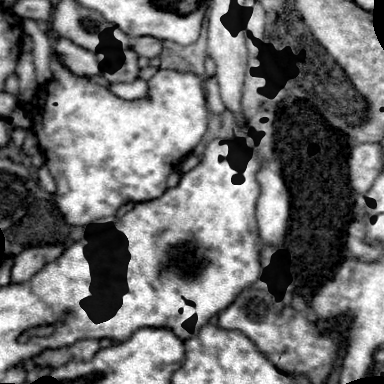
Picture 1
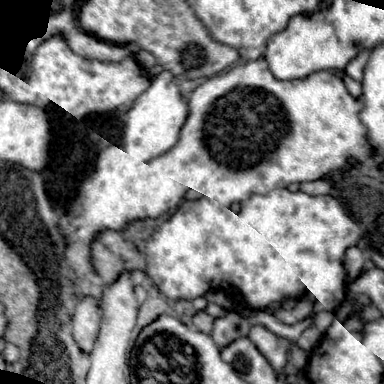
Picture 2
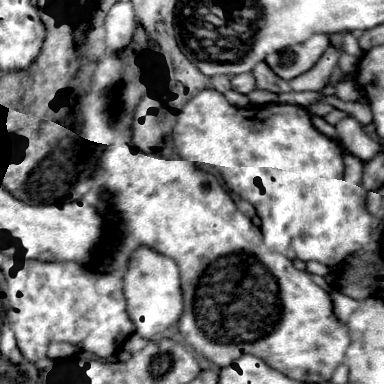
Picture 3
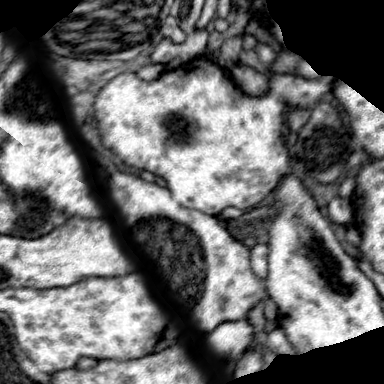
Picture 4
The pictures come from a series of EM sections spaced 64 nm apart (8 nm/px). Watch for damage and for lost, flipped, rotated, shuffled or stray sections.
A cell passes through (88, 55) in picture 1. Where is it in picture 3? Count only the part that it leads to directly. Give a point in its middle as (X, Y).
(312, 81)

